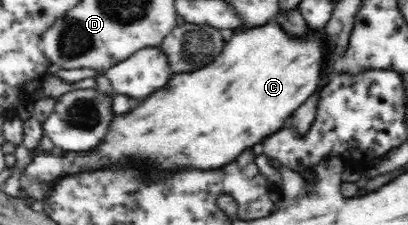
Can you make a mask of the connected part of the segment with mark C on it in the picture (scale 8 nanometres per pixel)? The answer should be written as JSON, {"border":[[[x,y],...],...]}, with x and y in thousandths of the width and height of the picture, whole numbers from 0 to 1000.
{"border":[[[669,89],[608,133],[583,133],[551,191],[542,244],[527,253],[512,289],[471,320],[426,329],[395,396],[363,422],[326,493],[284,511],[262,600],[230,662],[208,676],[157,676],[145,662],[91,671],[51,778],[51,844],[59,867],[103,893],[110,911],[120,849],[145,796],[252,742],[287,742],[292,724],[306,724],[309,702],[350,702],[355,724],[380,724],[395,760],[414,760],[424,733],[488,733],[498,756],[561,733],[581,711],[596,667],[642,636],[659,596],[706,556],[725,484],[767,427],[787,369],[799,364],[816,262],[819,222],[792,124],[750,129],[745,151],[708,151],[696,116]]]}

